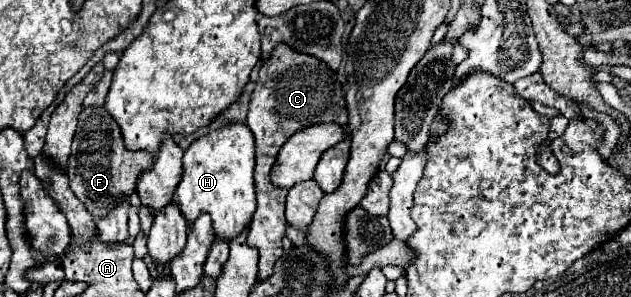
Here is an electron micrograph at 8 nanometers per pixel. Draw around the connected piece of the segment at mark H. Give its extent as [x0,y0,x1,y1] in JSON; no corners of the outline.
[176,123,256,239]

